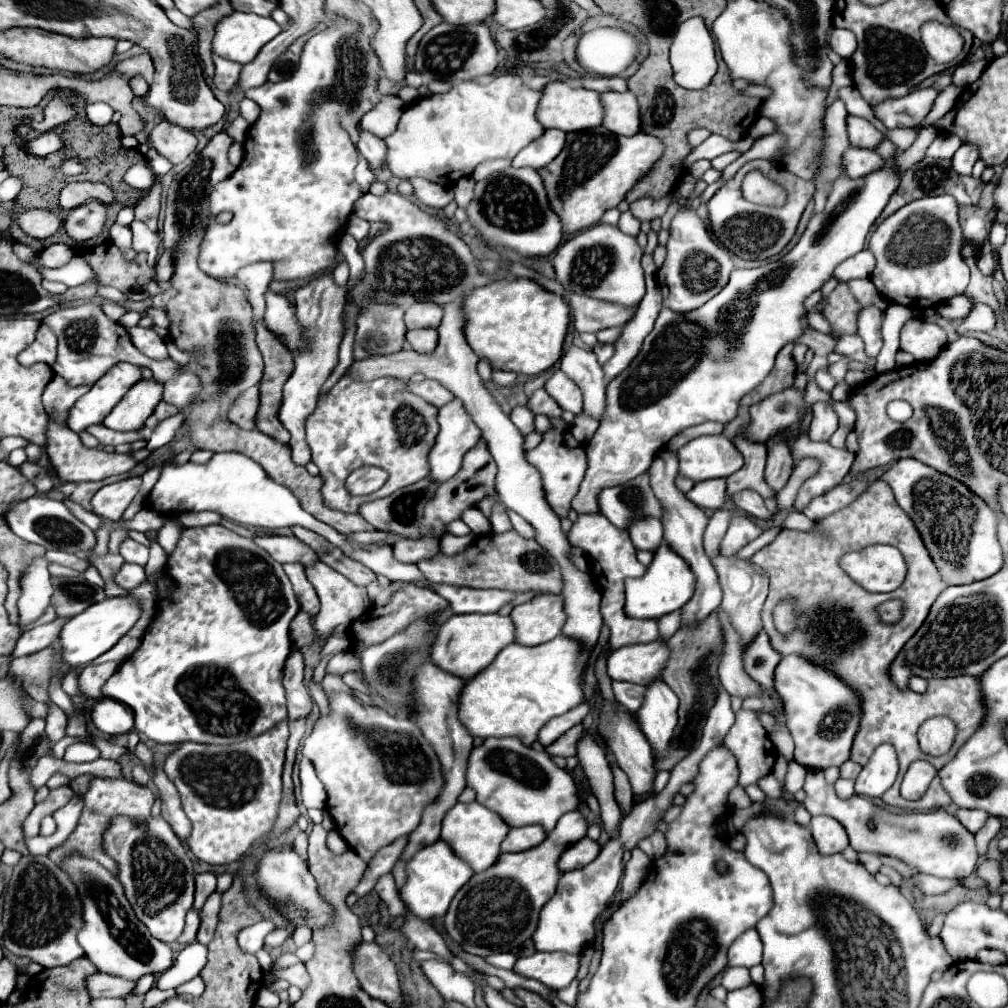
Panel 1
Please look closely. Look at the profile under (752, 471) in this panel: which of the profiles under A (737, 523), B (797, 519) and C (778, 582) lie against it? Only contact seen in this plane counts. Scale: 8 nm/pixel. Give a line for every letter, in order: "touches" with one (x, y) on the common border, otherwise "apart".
A: apart
B: apart
C: apart

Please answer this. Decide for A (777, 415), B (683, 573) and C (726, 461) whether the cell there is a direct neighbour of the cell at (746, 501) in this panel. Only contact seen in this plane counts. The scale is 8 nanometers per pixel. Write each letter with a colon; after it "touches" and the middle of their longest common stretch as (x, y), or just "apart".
A: apart
B: apart
C: apart

